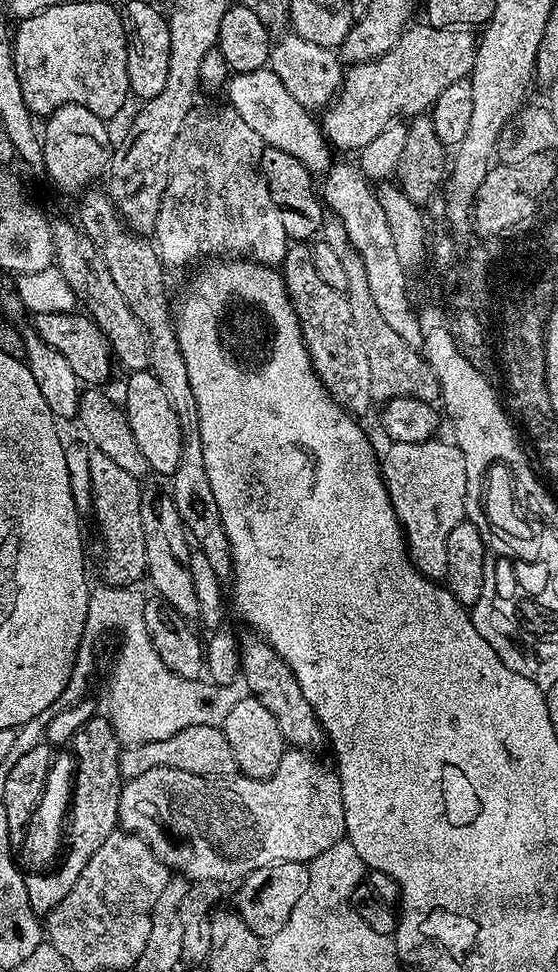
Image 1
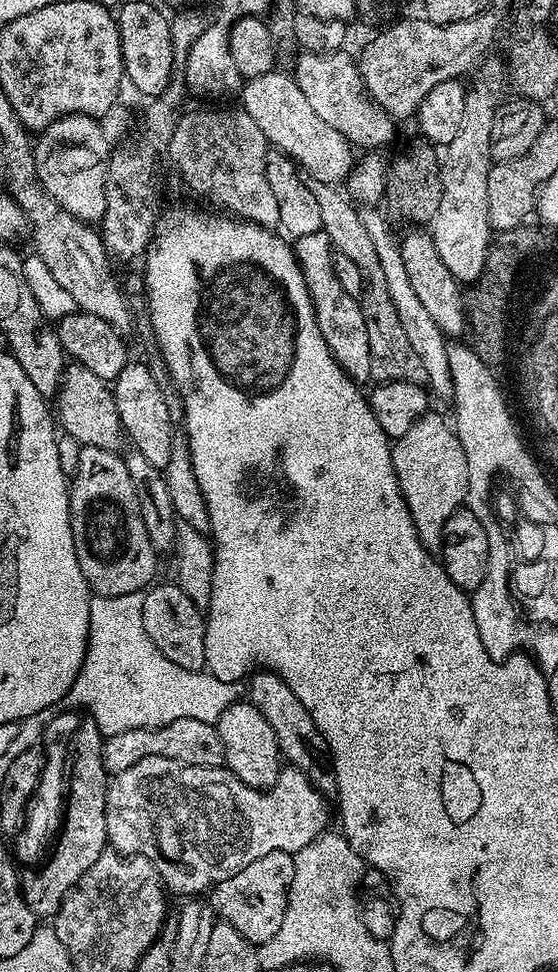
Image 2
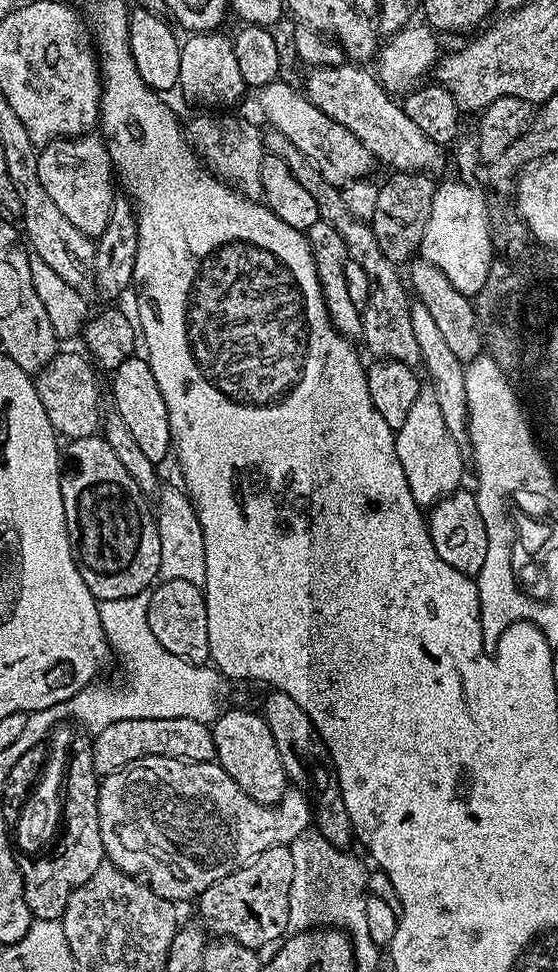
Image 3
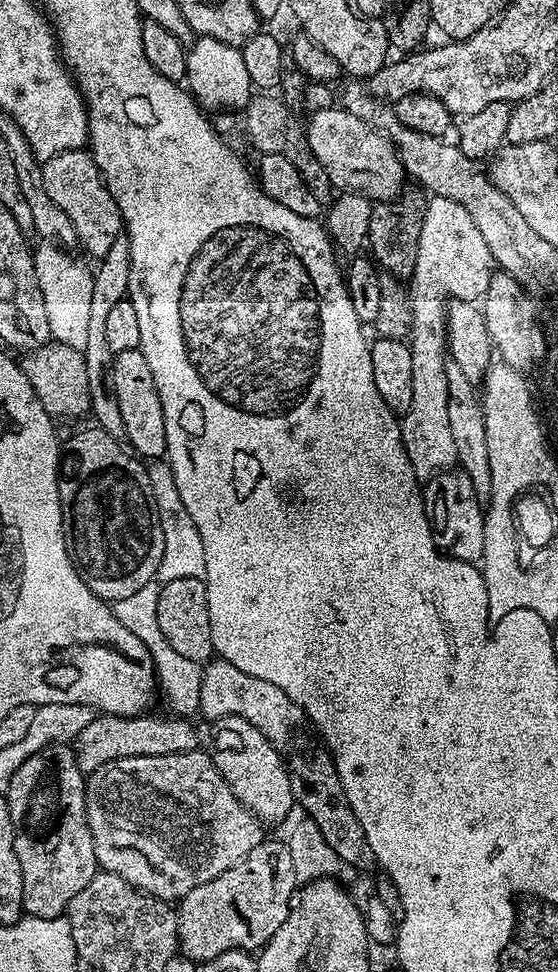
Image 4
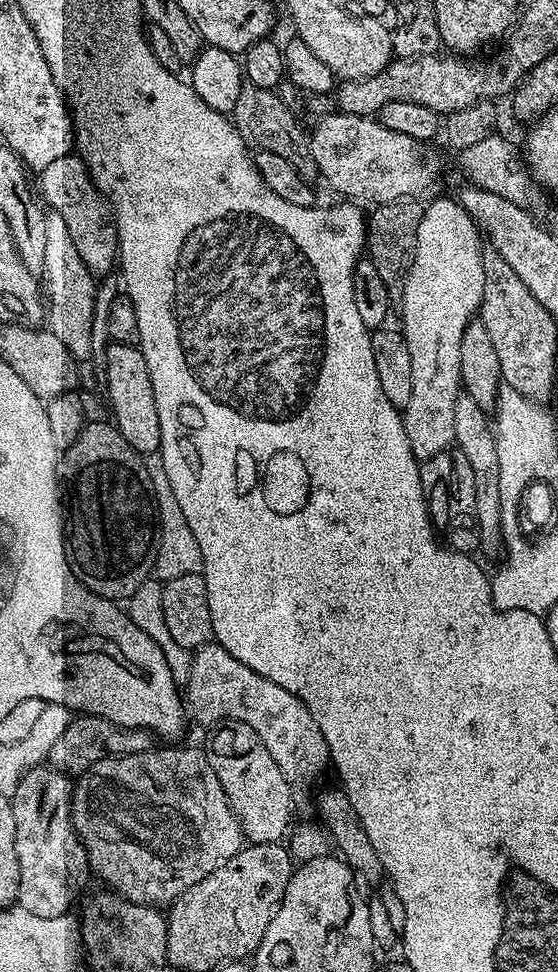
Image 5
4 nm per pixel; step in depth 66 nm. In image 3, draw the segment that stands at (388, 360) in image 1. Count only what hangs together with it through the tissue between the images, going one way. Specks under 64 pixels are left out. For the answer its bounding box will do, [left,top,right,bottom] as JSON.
[263,130,422,365]

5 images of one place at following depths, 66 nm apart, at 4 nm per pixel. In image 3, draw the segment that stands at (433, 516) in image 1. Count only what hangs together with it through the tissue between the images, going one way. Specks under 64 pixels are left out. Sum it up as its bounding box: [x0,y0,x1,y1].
[395,387,466,509]

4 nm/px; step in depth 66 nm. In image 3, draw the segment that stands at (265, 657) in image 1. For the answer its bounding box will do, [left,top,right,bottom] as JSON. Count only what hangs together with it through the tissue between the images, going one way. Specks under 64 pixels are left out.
[262,690,354,849]

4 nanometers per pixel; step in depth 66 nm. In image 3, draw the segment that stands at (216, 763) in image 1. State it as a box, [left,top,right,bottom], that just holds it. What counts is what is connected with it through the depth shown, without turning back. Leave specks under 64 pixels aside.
[91,718,216,778]

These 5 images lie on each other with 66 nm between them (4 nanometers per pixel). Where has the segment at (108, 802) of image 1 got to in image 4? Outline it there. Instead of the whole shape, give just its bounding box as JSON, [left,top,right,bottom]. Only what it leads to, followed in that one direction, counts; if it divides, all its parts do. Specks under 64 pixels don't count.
[14,751,97,918]

